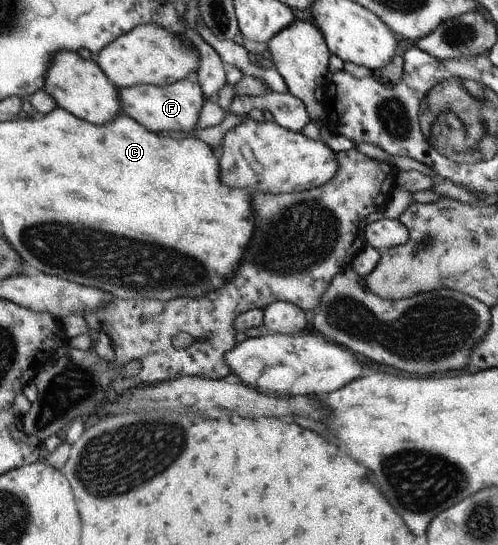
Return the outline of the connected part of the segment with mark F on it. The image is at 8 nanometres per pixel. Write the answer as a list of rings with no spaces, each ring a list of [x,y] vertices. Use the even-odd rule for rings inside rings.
[[[187,78],[171,85],[134,85],[118,87],[117,97],[120,112],[135,120],[147,131],[156,132],[190,132],[196,124],[202,103],[202,92],[198,83]]]

